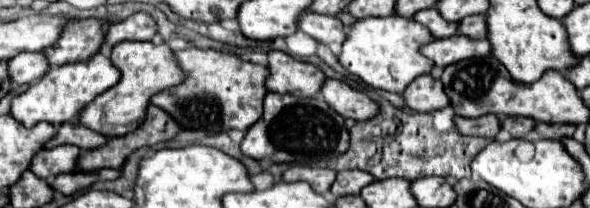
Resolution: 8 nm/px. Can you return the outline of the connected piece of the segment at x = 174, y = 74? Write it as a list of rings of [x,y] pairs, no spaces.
[[[121,41],[111,51],[111,63],[119,69],[121,79],[117,85],[95,97],[81,113],[79,123],[87,129],[101,133],[105,137],[115,137],[123,133],[131,133],[139,121],[143,121],[143,109],[147,109],[151,95],[169,89],[183,81],[183,71],[175,65],[173,51],[167,45],[153,45],[151,41]]]

